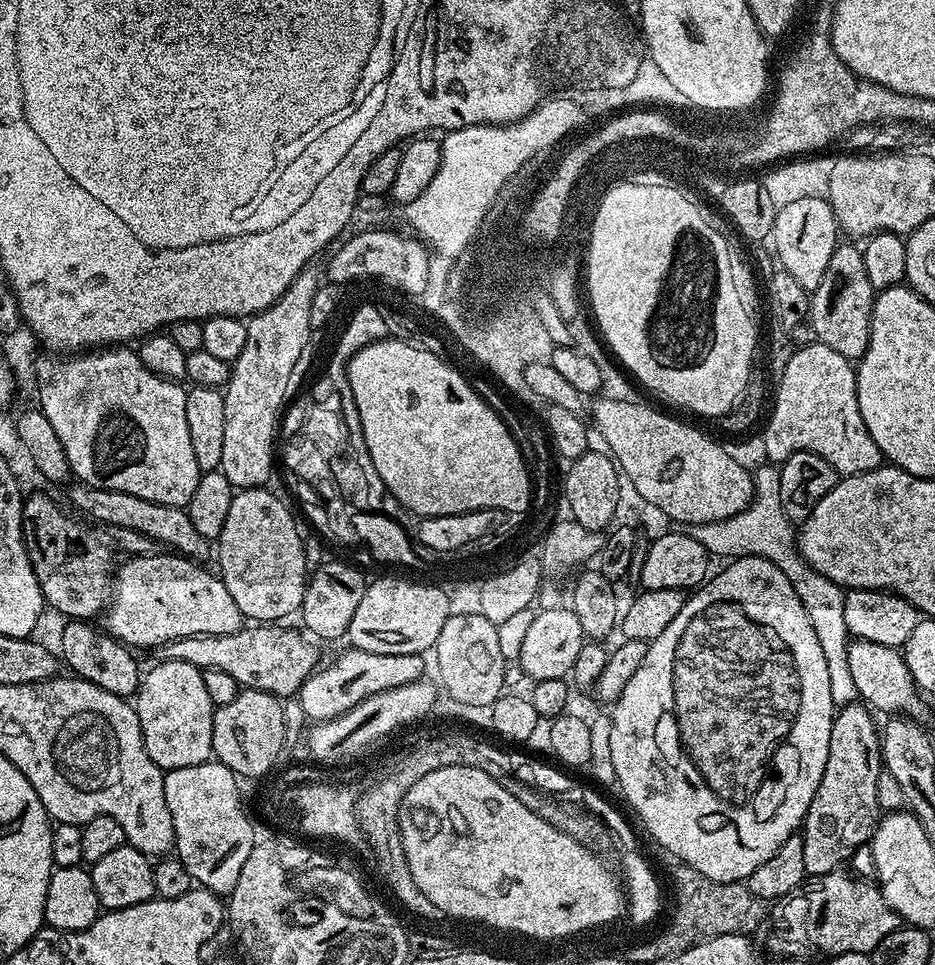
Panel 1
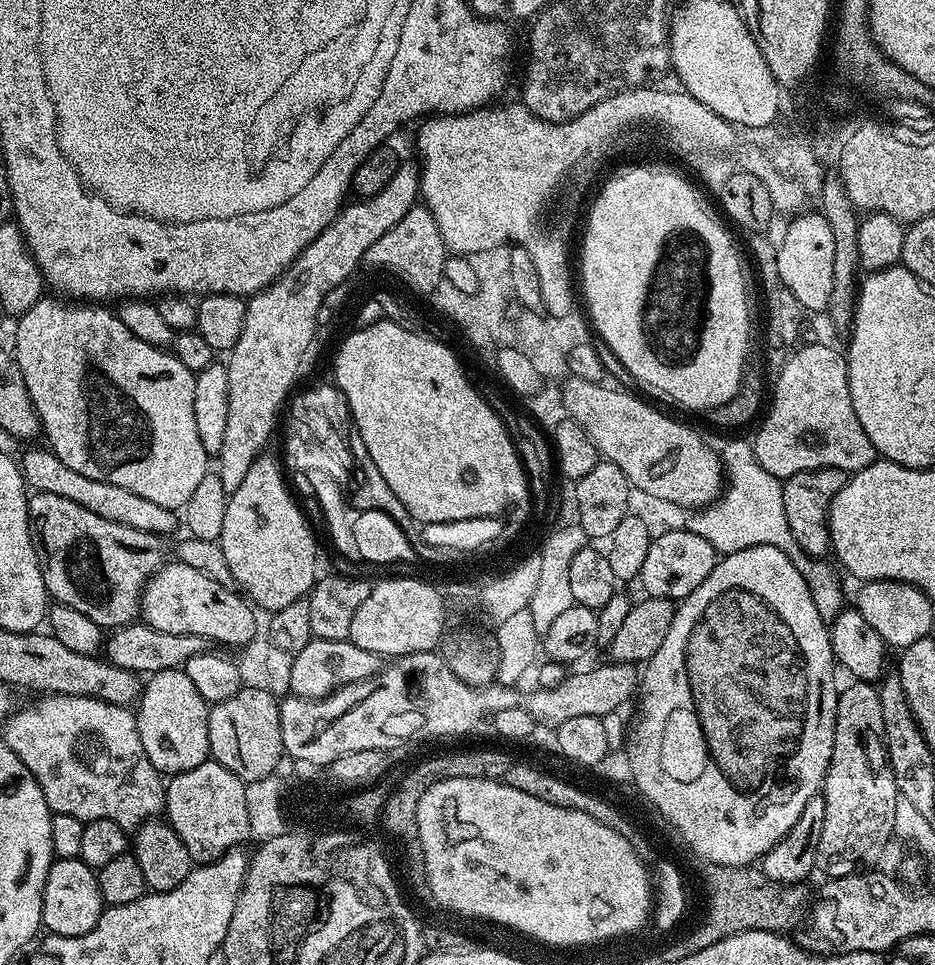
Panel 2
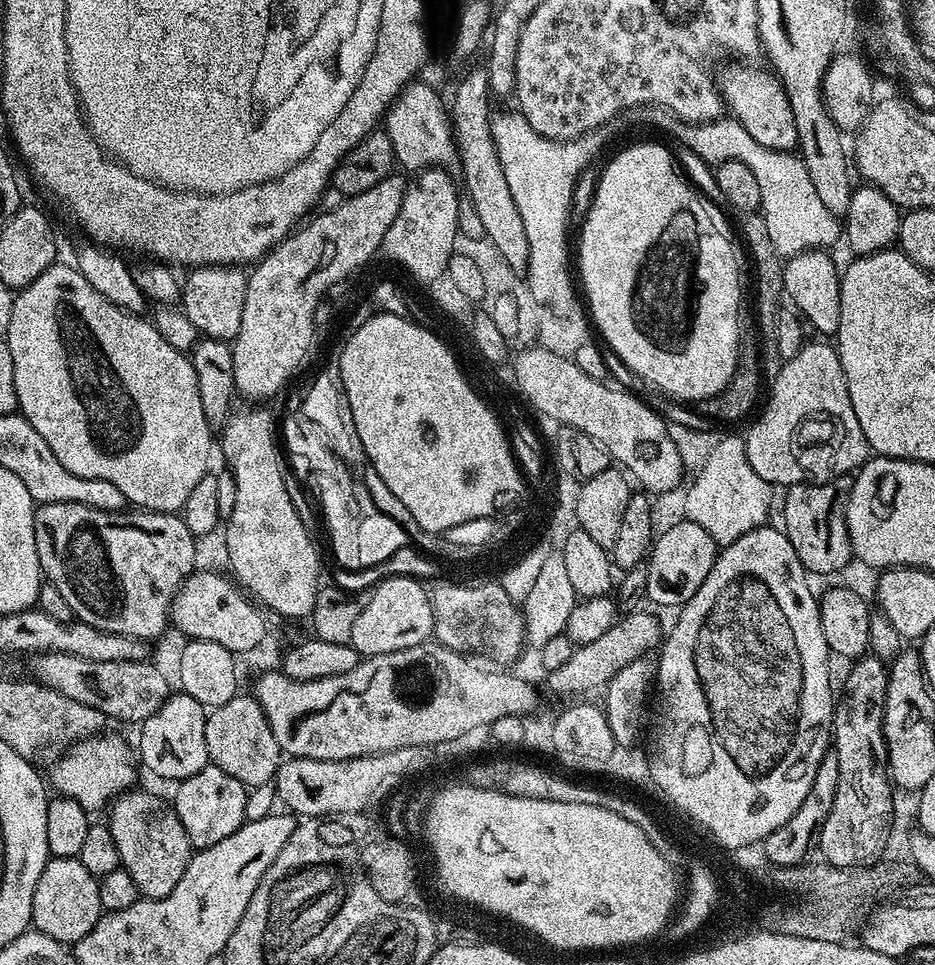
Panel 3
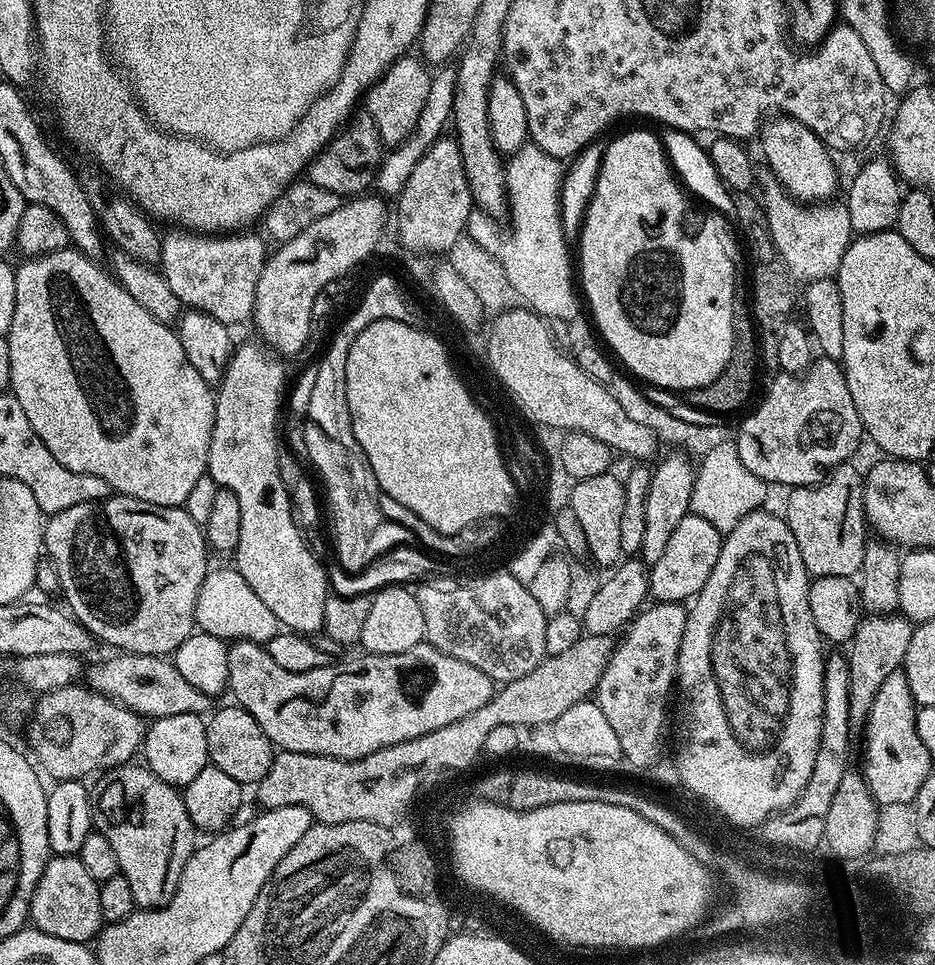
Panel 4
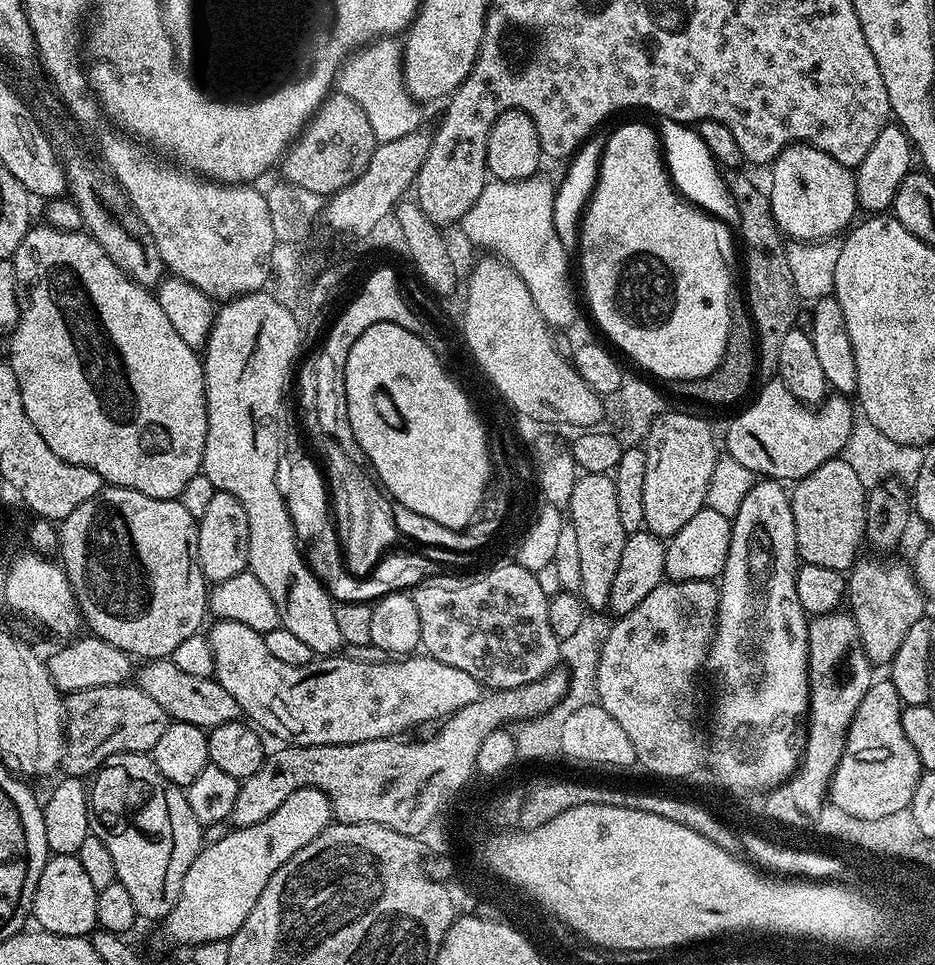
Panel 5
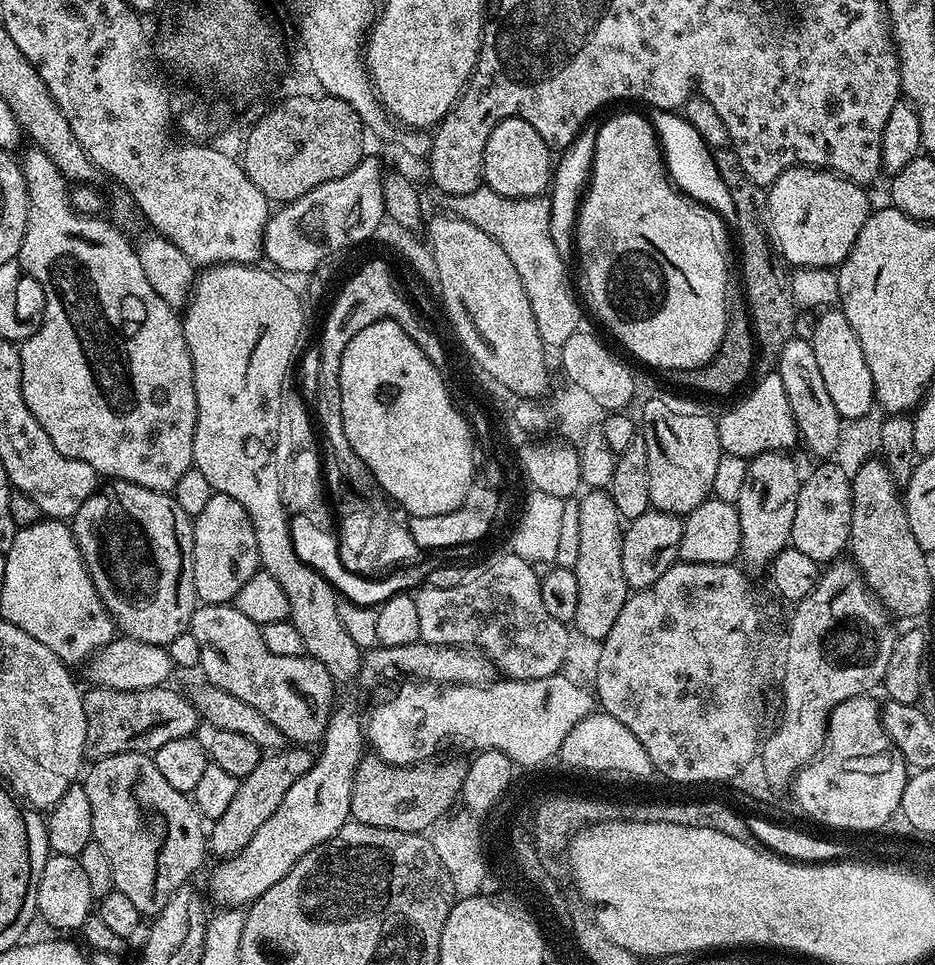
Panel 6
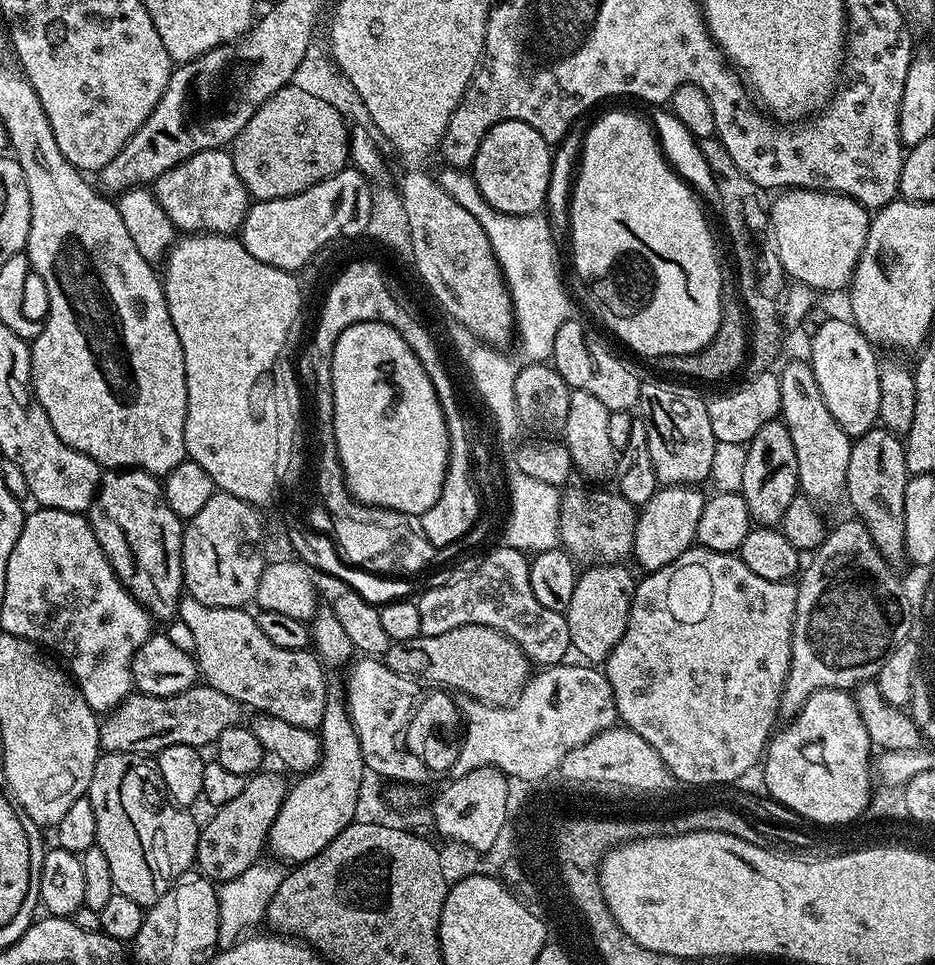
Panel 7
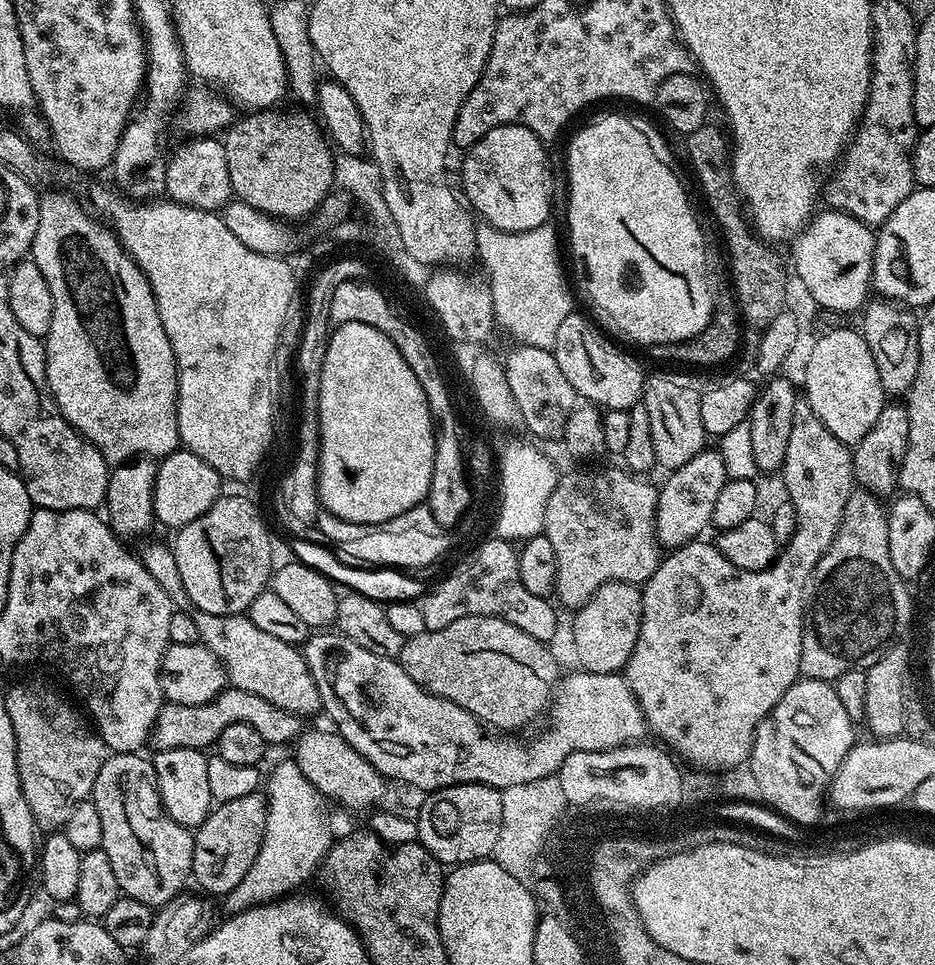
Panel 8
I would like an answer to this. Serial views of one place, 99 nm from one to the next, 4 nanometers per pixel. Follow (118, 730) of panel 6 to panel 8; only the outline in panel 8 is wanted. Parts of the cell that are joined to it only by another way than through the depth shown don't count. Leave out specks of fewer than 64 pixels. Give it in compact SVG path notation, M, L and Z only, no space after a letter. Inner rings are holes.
M226 686L213 700L198 706L165 703L156 716L156 721L152 727L150 744L151 747L154 746L153 749L162 752L171 748L208 750L215 745L218 734L222 734L222 730L226 730L226 726L234 726L234 722L242 722L242 726L250 726L254 730L258 730L258 734L262 734L265 745L268 746L272 746L272 744L291 745L306 728L305 721L301 717L294 715L290 710L282 710L282 706L274 706L274 702L266 702L266 698L258 698L258 694L250 694L246 690L238 690L237 688Z

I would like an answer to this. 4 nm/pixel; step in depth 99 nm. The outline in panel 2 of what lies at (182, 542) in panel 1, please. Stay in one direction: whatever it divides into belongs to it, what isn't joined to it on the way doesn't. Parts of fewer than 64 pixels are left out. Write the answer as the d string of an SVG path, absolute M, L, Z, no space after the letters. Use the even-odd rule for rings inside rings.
M41 446L25 454L24 460L22 459L22 475L29 489L70 498L70 502L78 502L78 506L86 506L86 510L91 510L110 522L118 522L134 530L153 532L161 538L167 537L167 532L174 531L176 524L178 528L178 516L173 509L157 506L147 498L141 498L139 494L130 494L130 490L122 490L122 486L110 486L110 482L98 482L86 478L86 474L70 470L66 462L62 462L47 447Z

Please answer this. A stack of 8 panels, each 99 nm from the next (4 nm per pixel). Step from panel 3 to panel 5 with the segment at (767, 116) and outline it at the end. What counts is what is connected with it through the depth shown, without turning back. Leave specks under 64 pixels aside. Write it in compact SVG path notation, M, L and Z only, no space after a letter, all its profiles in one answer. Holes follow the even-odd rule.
M789 144L776 155L770 171L772 185L767 186L766 193L773 221L789 241L831 240L839 237L857 219L853 169L842 166L842 162L818 150L814 144Z

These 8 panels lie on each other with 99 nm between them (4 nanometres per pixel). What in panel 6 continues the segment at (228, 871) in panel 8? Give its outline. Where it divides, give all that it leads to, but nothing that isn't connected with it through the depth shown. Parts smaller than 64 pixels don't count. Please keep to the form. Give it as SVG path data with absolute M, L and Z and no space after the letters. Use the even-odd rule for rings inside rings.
M286 746L278 752L261 755L258 766L242 777L238 794L234 794L222 818L211 821L206 836L206 848L211 855L213 852L216 858L227 858L244 849L246 842L254 838L254 830L258 830L258 826L262 826L262 822L266 822L266 818L278 810L286 790L290 790L290 786L294 786L294 782L298 782L298 778L312 768L314 756L308 752L311 751L304 746Z

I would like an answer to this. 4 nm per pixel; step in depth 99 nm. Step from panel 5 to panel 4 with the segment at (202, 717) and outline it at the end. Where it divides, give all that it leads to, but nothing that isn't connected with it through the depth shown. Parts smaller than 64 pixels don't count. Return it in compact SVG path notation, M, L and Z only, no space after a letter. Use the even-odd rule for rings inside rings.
M112 654L101 664L87 665L86 684L98 694L134 710L145 718L169 716L170 714L208 714L213 711L213 697L202 694L202 690L190 686L182 674L178 674L171 659L146 654ZM88 676L88 680L87 680Z

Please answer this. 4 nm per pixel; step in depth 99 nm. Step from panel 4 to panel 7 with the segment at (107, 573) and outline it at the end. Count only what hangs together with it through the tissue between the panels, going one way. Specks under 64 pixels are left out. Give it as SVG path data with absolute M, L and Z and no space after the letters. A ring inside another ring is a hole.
M139 470L105 471L86 515L88 525L94 530L94 538L98 538L98 546L102 546L114 574L124 584L127 592L157 621L171 622L177 619L180 602L186 592L182 570L185 521L178 514L174 514L174 510L170 510L161 481L149 472Z

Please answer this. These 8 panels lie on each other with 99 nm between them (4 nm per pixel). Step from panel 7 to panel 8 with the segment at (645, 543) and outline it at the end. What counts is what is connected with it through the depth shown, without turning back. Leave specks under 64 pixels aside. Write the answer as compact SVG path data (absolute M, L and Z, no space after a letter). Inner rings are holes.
M705 450L699 452L694 458L690 458L690 462L686 462L686 466L678 466L671 469L667 473L668 481L658 488L656 497L656 534L660 537L661 545L665 549L680 548L684 544L690 543L692 540L703 537L704 531L709 531L712 515L714 514L714 502L718 498L722 486L729 480L724 463L720 457L719 451Z

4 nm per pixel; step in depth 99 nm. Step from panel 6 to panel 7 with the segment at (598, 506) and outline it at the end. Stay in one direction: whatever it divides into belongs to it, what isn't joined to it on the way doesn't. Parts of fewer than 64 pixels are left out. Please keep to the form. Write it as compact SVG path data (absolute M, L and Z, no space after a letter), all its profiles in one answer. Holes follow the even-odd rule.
M620 562L593 564L585 567L576 577L574 598L570 598L570 606L566 615L572 648L580 655L577 657L585 661L603 662L607 660L614 646L618 646L626 630L637 581L632 580L631 574L624 567L625 565Z

